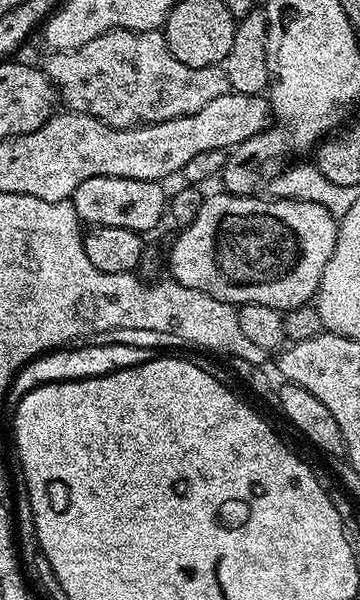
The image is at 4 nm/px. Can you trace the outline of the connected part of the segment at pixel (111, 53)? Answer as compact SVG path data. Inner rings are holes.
M111 29L82 47L52 51L42 62L48 80L56 86L61 102L74 113L89 113L115 129L153 125L202 111L206 103L230 92L223 64L186 67L170 55L160 29Z

